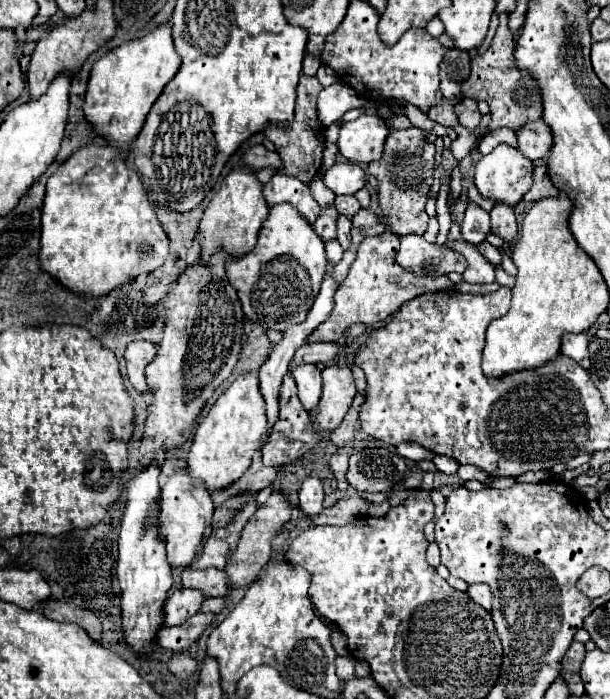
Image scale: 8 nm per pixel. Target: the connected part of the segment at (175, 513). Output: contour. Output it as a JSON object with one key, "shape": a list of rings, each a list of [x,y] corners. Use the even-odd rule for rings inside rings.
{"shape":[[[188,470],[174,472],[162,486],[160,494],[160,512],[158,512],[158,530],[162,532],[162,540],[168,552],[168,564],[176,566],[190,566],[198,552],[202,552],[202,542],[210,534],[212,528],[212,500],[204,486],[192,486],[192,478],[188,478]]]}

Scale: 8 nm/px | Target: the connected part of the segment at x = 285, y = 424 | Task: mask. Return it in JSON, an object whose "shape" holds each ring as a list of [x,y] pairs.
{"shape":[[[286,374],[286,378],[282,380],[280,392],[278,392],[278,404],[280,404],[280,412],[278,412],[278,420],[272,426],[270,434],[268,434],[268,442],[262,448],[262,464],[264,466],[286,466],[286,464],[296,464],[300,460],[300,456],[304,456],[306,452],[310,452],[318,442],[322,442],[322,434],[316,432],[314,422],[310,420],[310,414],[302,408],[300,400],[298,400],[298,390],[296,390],[296,382],[290,374]]]}

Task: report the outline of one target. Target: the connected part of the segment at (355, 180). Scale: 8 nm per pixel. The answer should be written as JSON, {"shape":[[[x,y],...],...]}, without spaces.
{"shape":[[[336,162],[322,178],[334,194],[356,194],[364,186],[364,170],[352,162]]]}

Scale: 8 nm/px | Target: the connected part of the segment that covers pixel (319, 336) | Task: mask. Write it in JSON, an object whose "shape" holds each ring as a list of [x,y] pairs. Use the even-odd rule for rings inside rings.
{"shape":[[[384,232],[374,238],[364,238],[358,246],[358,256],[348,272],[344,284],[336,290],[334,310],[326,322],[322,322],[308,338],[308,342],[336,342],[352,324],[372,326],[376,322],[392,316],[404,302],[426,294],[454,288],[454,282],[448,276],[416,276],[412,270],[404,270],[396,262],[396,252],[400,248],[400,240],[394,232]]]}

